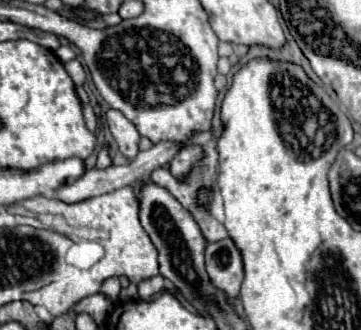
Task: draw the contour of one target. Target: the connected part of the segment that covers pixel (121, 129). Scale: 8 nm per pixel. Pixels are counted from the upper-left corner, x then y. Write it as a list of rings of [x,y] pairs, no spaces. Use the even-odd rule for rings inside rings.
[[[108,110],[106,118],[108,118],[108,128],[110,128],[112,136],[114,136],[116,142],[118,142],[120,152],[122,152],[128,160],[136,158],[136,154],[138,154],[138,142],[140,142],[138,130],[136,130],[136,128],[132,126],[132,122],[128,122],[128,120],[124,118],[124,114],[120,114],[118,110]]]

